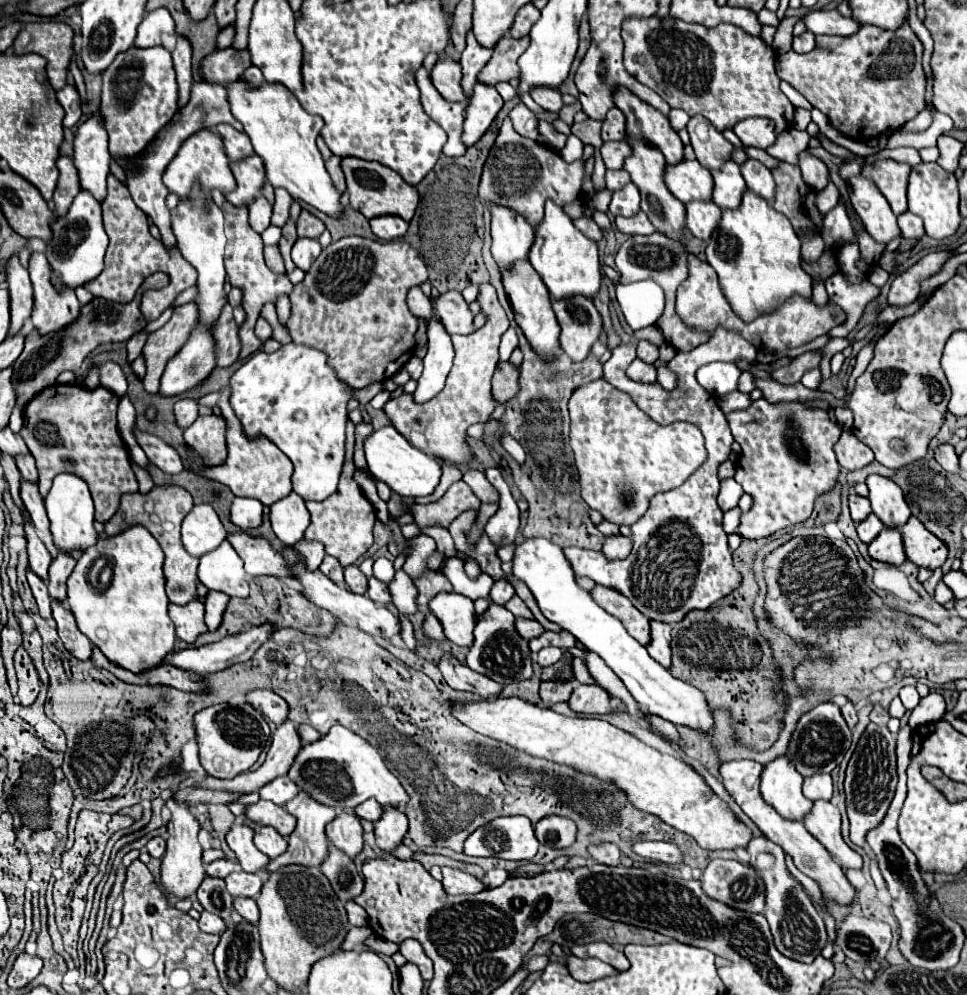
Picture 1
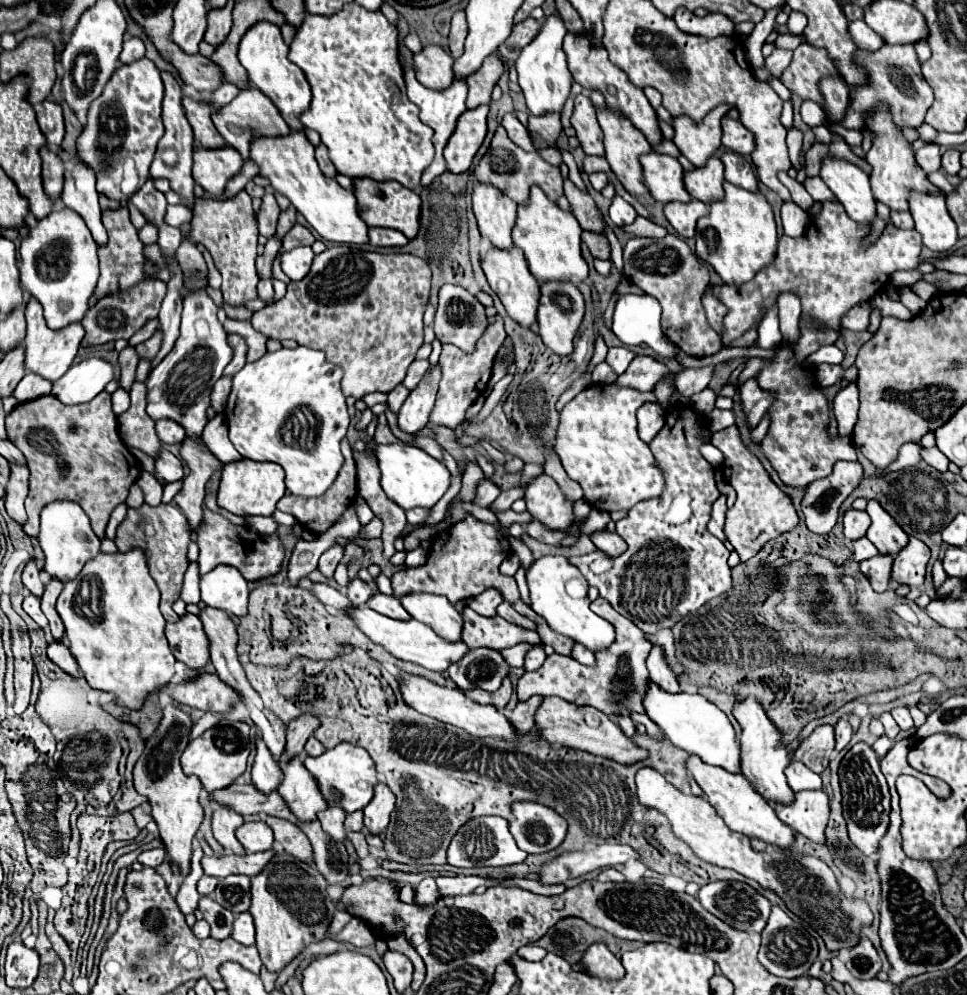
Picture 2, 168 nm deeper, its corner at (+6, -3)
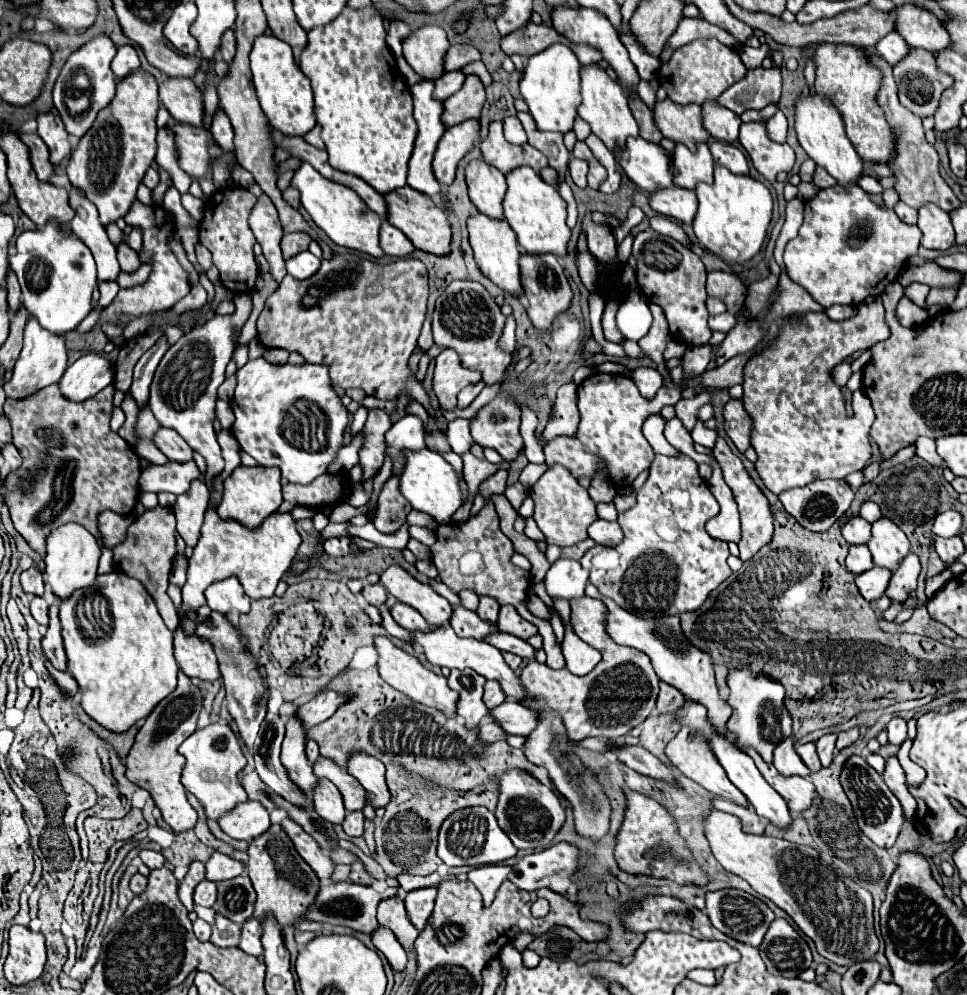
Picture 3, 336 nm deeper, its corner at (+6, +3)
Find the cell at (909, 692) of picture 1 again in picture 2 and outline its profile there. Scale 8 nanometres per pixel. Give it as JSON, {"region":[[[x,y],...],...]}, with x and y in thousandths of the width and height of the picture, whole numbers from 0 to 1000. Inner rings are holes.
{"region":[[[928,710],[928,712],[921,714],[921,718],[923,718],[923,722],[926,722],[926,726],[930,728],[932,734],[940,734],[940,732],[944,732],[944,722],[942,722],[942,718],[940,718],[940,712],[936,712],[936,710]]]}

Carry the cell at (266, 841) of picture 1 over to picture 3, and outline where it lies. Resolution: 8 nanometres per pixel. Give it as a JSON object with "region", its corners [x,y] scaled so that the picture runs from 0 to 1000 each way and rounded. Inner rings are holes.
{"region":[[[251,806],[241,814],[231,818],[226,824],[229,834],[245,844],[262,844],[262,840],[270,840],[278,832],[278,816],[270,806]]]}

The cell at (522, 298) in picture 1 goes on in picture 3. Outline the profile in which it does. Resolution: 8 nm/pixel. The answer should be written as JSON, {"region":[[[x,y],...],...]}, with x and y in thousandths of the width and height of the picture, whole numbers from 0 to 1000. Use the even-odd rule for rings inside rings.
{"region":[[[489,215],[483,221],[483,231],[485,231],[485,243],[489,247],[491,253],[491,261],[497,269],[497,273],[510,281],[516,289],[524,291],[531,297],[537,297],[539,293],[539,279],[537,279],[537,247],[535,247],[535,239],[533,233],[526,229],[526,225],[522,221],[510,221],[502,215]]]}

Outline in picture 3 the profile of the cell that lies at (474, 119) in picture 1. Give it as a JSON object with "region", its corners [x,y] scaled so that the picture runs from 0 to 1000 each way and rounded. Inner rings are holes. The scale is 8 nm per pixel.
{"region":[[[483,121],[481,125],[473,125],[460,131],[452,145],[452,153],[448,157],[448,175],[456,185],[466,185],[471,179],[471,171],[475,161],[489,149],[489,143],[495,139],[495,121]]]}

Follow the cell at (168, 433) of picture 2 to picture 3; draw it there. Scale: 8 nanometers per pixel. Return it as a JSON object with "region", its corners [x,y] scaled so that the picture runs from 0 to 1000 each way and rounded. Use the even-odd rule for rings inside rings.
{"region":[[[164,430],[158,438],[158,444],[175,460],[175,464],[189,466],[200,460],[200,452],[177,430]]]}

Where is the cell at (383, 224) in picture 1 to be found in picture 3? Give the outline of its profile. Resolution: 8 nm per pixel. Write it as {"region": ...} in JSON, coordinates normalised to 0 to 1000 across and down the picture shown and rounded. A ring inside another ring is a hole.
{"region":[[[396,223],[394,227],[394,249],[402,255],[402,257],[423,257],[427,255],[427,245],[423,243],[423,239],[408,227],[404,227],[402,223]]]}

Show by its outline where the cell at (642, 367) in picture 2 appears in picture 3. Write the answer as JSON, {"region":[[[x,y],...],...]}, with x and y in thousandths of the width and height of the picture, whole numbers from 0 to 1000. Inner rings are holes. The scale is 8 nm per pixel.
{"region":[[[659,370],[655,374],[655,384],[659,386],[663,398],[669,402],[673,402],[679,396],[679,392],[686,388],[686,380],[677,370]]]}

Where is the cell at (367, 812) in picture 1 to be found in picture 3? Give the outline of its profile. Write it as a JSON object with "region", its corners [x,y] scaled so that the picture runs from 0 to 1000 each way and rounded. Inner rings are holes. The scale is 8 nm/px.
{"region":[[[361,816],[355,824],[355,834],[359,840],[375,840],[375,826],[377,826],[377,820],[375,816]]]}

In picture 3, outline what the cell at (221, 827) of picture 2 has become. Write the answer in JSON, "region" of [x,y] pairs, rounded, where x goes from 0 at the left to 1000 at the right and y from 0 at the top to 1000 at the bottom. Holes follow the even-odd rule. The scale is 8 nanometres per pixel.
{"region":[[[216,728],[212,732],[206,732],[183,754],[193,764],[191,772],[189,772],[187,788],[200,800],[204,800],[204,804],[212,812],[214,822],[224,824],[224,820],[229,820],[229,816],[235,816],[237,812],[255,804],[255,796],[251,794],[251,790],[245,784],[245,778],[253,772],[255,764],[249,756],[245,740],[241,738],[241,734],[237,730]]]}

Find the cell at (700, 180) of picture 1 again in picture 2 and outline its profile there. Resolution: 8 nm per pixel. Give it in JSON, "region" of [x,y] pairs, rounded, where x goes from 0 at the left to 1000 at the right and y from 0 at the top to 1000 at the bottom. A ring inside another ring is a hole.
{"region":[[[673,153],[669,157],[663,157],[665,165],[665,179],[667,185],[673,191],[673,197],[679,203],[713,203],[717,197],[710,193],[708,183],[706,183],[706,169],[700,159]]]}

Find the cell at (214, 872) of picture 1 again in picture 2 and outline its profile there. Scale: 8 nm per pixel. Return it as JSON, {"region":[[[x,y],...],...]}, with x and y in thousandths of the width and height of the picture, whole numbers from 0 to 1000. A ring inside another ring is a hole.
{"region":[[[210,878],[208,880],[208,884],[204,886],[204,894],[206,894],[206,898],[218,898],[220,894],[222,894],[222,890],[224,890],[224,882],[222,880],[214,880],[214,878]]]}

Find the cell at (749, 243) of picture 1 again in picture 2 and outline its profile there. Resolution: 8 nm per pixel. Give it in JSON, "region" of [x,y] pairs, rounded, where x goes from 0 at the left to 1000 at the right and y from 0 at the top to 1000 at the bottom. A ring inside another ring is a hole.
{"region":[[[750,185],[750,199],[733,205],[733,217],[721,223],[721,259],[735,265],[754,287],[766,287],[781,279],[804,257],[804,223],[789,195]]]}

